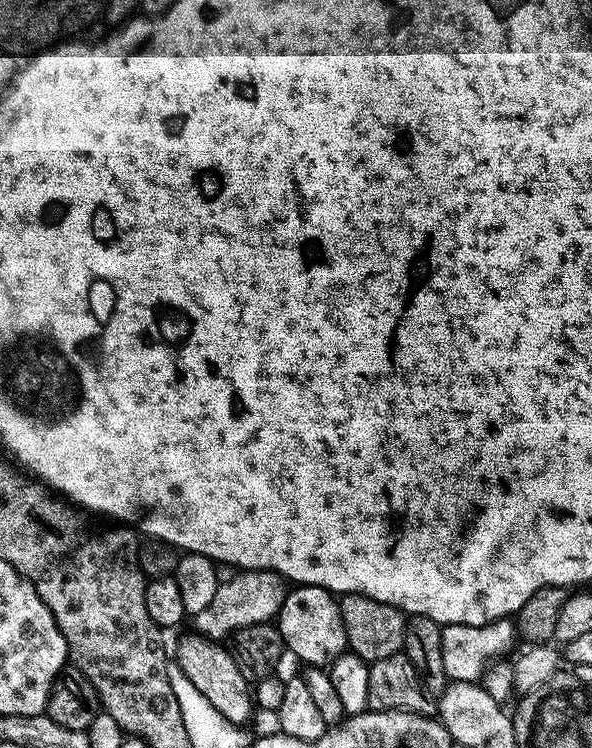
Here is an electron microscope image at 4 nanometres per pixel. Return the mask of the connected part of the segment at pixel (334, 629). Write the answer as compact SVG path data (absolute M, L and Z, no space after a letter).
M313 584L296 586L289 591L278 613L278 627L285 649L293 652L304 666L331 666L348 646L337 597L327 588Z

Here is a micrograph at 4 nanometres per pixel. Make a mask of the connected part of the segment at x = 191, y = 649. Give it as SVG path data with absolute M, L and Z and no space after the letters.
M199 634L184 636L176 644L174 662L194 682L194 686L219 712L234 724L241 725L251 712L254 712L254 696L250 691L250 681L238 674L238 666L234 666L234 658L228 653L223 643L210 640Z

